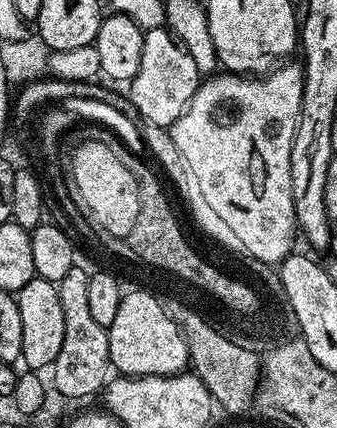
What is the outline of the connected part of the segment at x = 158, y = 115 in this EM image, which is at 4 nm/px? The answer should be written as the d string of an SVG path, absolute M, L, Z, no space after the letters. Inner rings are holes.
M156 26L145 31L143 40L143 60L139 60L139 72L135 72L129 83L128 97L138 110L138 119L147 122L150 127L168 128L181 114L189 101L195 96L199 85L199 75L191 52L165 26Z

